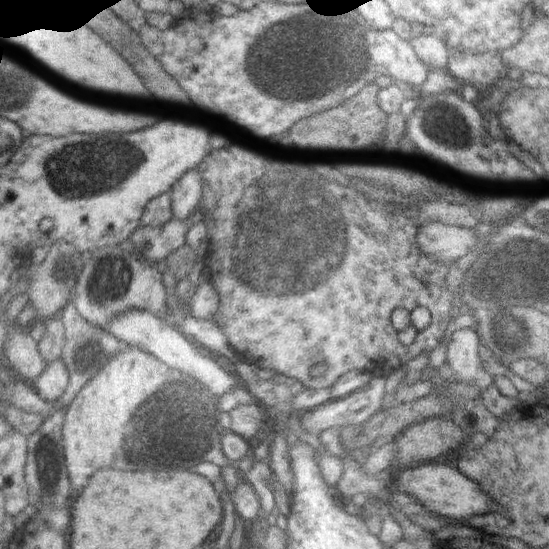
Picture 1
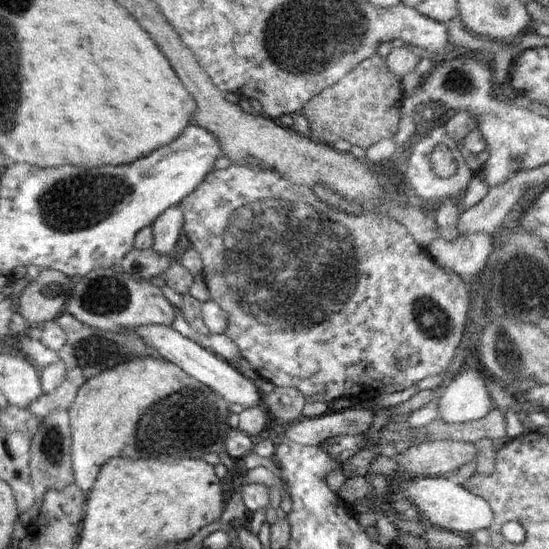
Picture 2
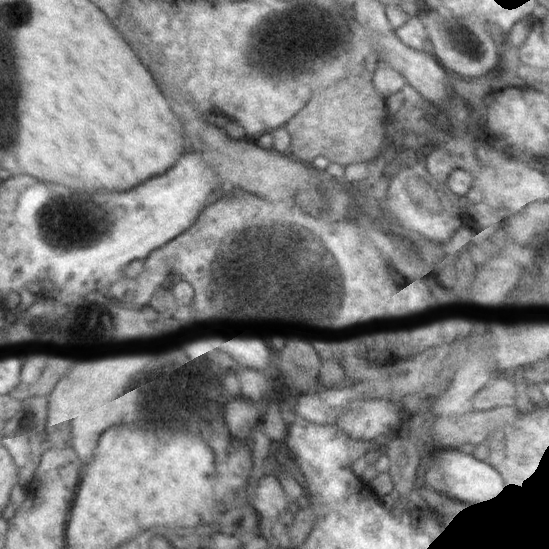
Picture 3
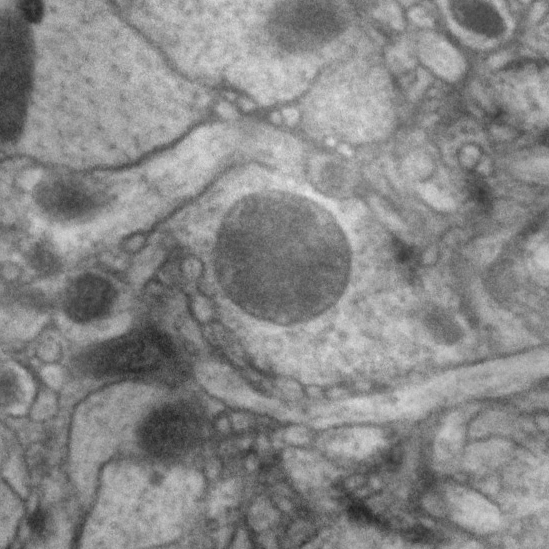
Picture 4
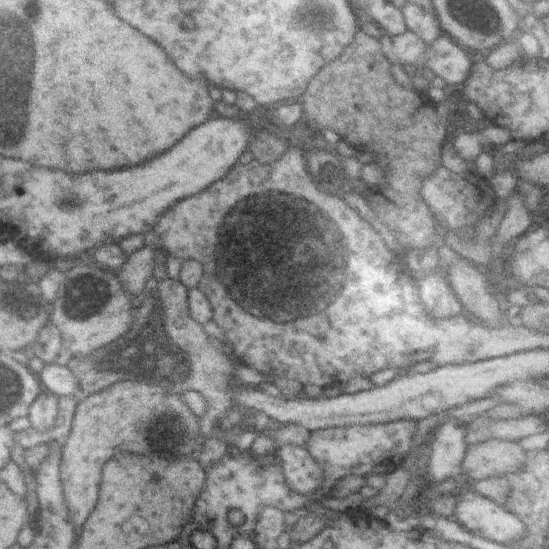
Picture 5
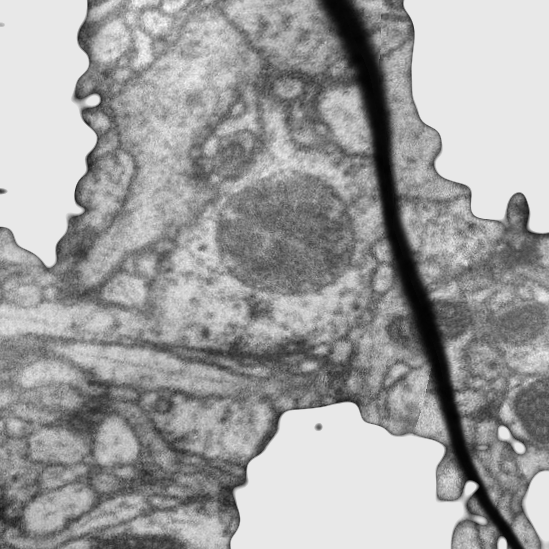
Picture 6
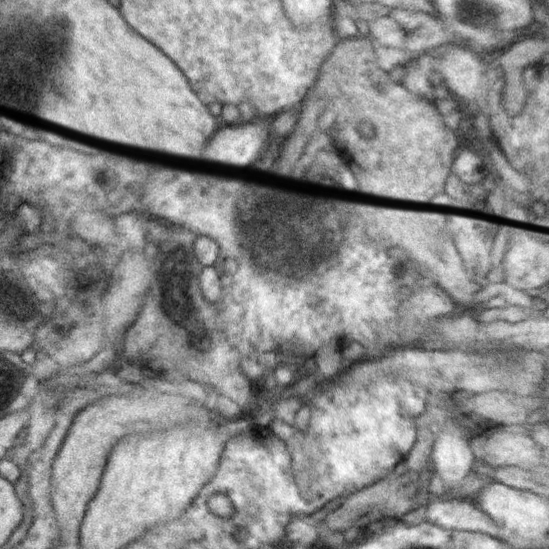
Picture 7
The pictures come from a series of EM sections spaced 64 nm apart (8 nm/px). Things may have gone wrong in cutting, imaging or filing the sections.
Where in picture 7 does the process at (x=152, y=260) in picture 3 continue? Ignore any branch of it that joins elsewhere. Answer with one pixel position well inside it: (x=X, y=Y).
(x=131, y=279)

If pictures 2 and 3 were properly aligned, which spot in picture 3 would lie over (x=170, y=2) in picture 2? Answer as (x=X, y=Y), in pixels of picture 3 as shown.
(x=150, y=12)

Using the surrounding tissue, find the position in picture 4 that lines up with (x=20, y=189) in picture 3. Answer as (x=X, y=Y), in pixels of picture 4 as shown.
(x=17, y=168)

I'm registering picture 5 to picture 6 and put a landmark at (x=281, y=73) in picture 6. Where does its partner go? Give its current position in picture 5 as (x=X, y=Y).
(x=294, y=98)

